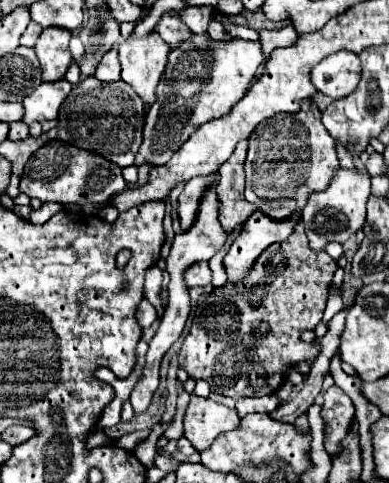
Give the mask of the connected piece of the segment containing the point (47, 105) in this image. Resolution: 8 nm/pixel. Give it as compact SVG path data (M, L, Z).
M50 82L50 84L40 84L22 104L24 104L24 116L22 120L26 124L32 122L44 122L44 120L56 120L60 104L66 100L70 94L72 86L64 82Z

